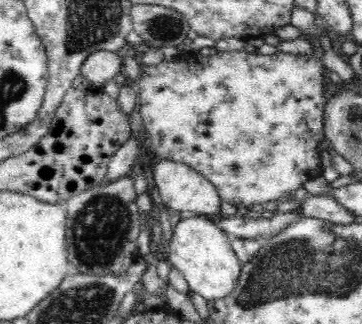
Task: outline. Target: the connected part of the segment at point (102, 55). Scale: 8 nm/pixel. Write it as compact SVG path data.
M94 50L83 57L79 63L78 74L88 80L89 84L101 89L104 80L114 78L117 72L122 71L122 59L116 51Z

